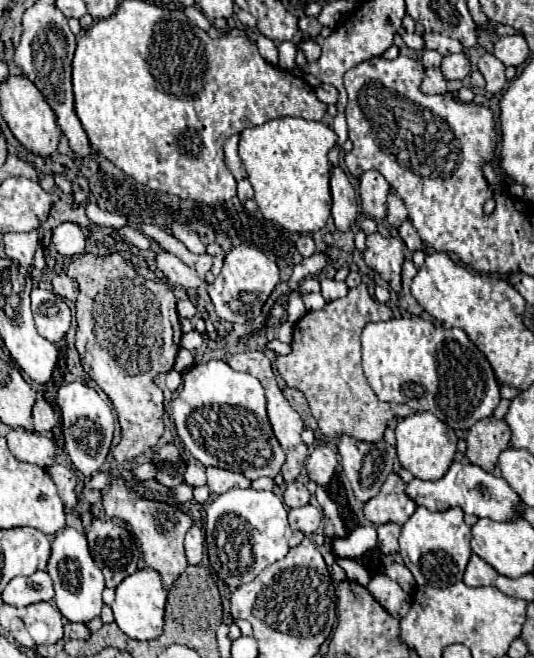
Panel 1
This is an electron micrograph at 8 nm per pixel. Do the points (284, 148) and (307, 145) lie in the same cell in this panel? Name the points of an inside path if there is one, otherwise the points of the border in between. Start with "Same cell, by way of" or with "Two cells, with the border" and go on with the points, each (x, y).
Same cell, by way of (288, 137)

